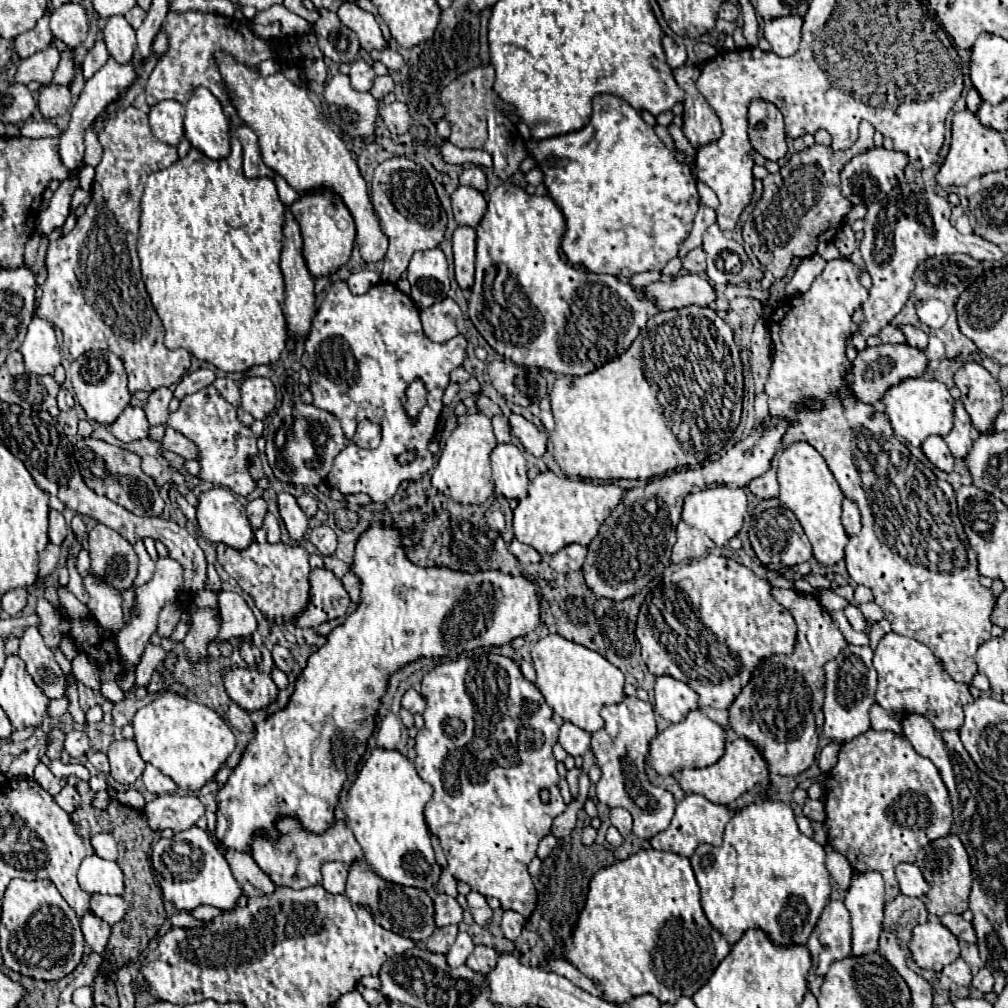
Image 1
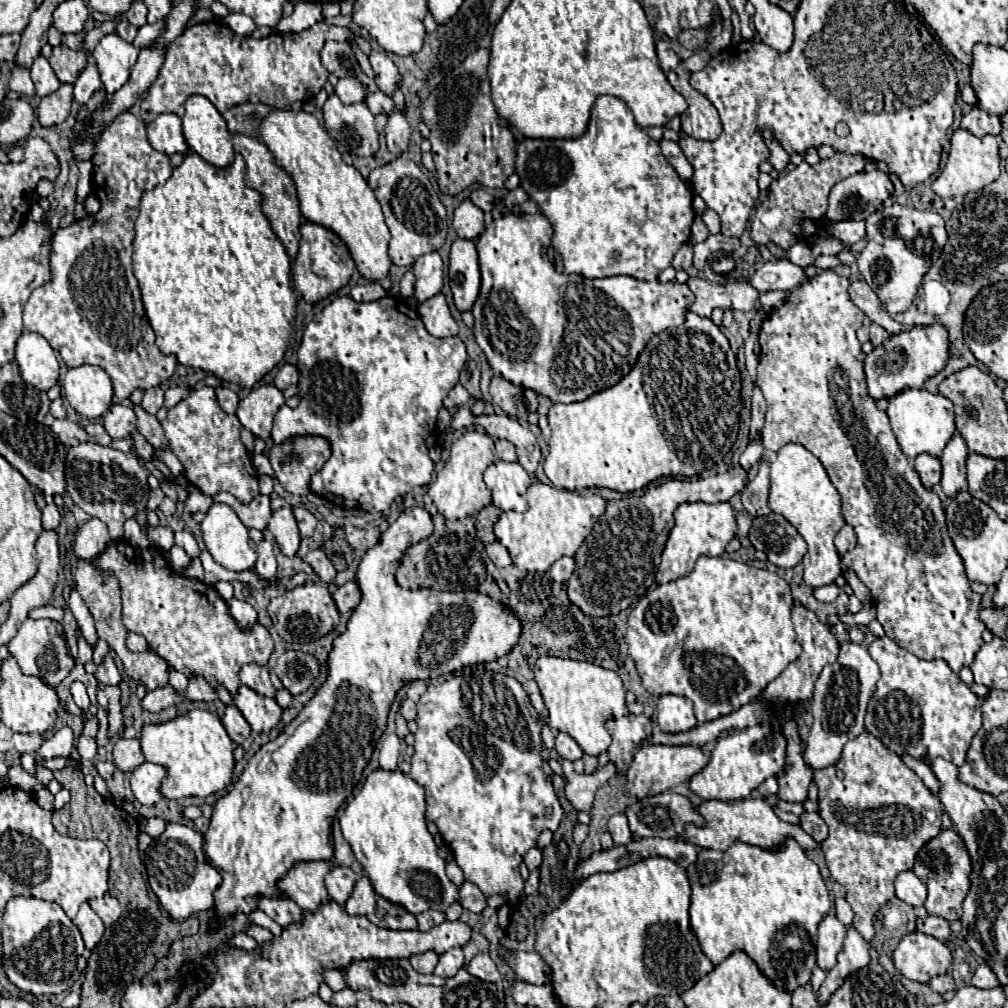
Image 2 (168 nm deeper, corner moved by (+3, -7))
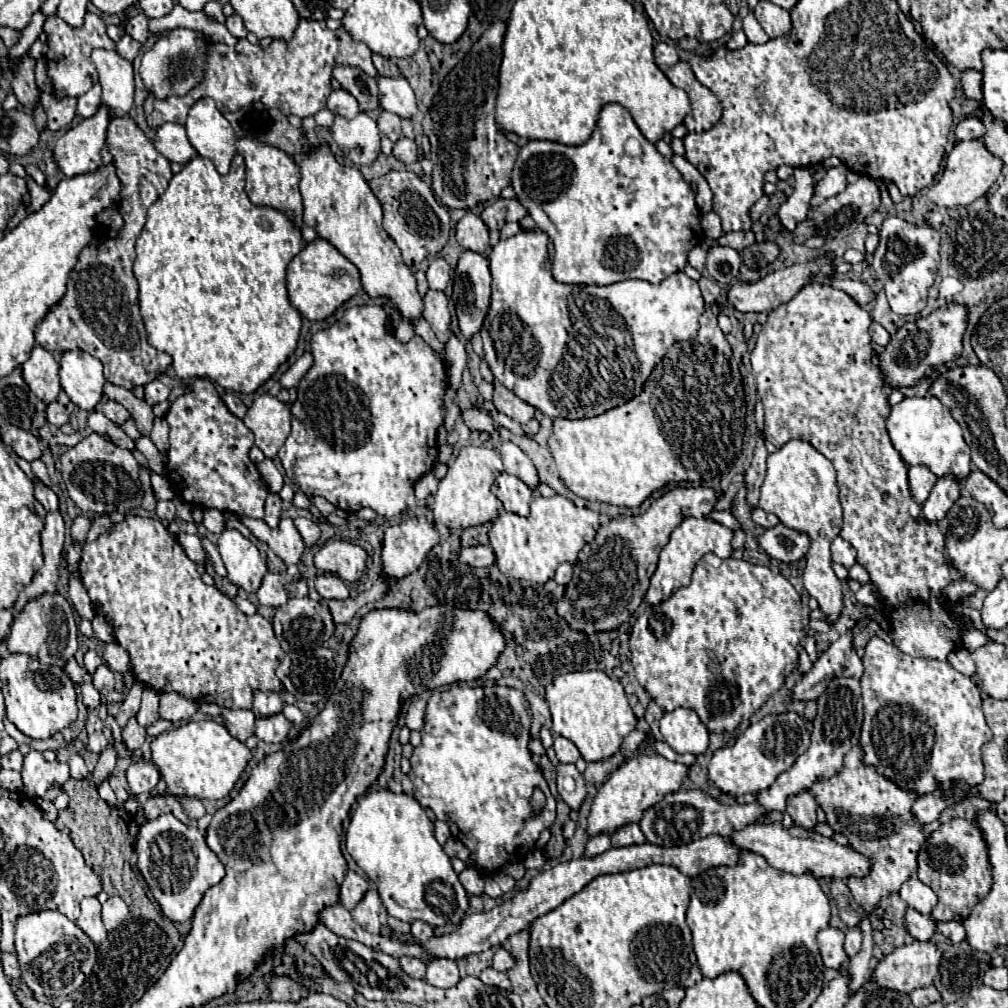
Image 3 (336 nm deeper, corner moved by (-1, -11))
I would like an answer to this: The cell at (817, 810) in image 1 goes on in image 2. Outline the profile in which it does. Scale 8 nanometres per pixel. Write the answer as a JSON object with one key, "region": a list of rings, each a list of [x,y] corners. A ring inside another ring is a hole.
{"region":[[[803,811],[801,813],[801,829],[807,835],[811,835],[815,841],[819,841],[819,843],[827,837],[827,825],[825,825],[825,821],[817,813]]]}

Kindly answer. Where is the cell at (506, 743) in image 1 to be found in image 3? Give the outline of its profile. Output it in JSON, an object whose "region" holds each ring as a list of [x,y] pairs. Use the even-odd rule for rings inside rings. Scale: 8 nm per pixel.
{"region":[[[451,685],[447,689],[437,689],[433,691],[429,703],[427,703],[427,713],[425,713],[425,721],[427,725],[421,729],[421,745],[413,749],[413,755],[411,755],[411,773],[409,773],[409,779],[413,781],[415,785],[415,797],[417,801],[423,805],[423,807],[429,807],[433,809],[433,813],[437,815],[437,819],[445,821],[449,827],[451,827],[451,835],[455,839],[459,839],[463,845],[467,845],[473,853],[473,861],[477,863],[475,867],[481,869],[483,873],[493,873],[497,871],[499,867],[503,867],[507,861],[523,861],[525,855],[535,847],[535,841],[539,837],[539,833],[543,829],[549,829],[555,821],[555,799],[547,787],[547,781],[541,773],[541,769],[533,763],[531,759],[531,753],[527,749],[527,743],[529,743],[529,723],[531,723],[531,711],[529,711],[529,703],[525,699],[525,695],[517,689],[511,689],[511,687],[501,687],[501,685],[483,685],[481,687],[461,687],[461,685]],[[533,789],[541,789],[547,797],[547,803],[543,807],[543,811],[539,815],[533,815],[531,813],[531,795],[533,795]]]}

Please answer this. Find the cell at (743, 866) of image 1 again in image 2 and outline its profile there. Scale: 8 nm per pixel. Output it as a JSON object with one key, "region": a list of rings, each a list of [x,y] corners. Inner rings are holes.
{"region":[[[785,839],[777,851],[733,843],[727,851],[703,849],[693,865],[687,867],[691,883],[691,927],[703,947],[703,953],[719,965],[719,957],[729,957],[733,951],[745,951],[759,969],[779,987],[795,991],[799,985],[807,985],[811,971],[815,969],[815,941],[817,925],[827,915],[831,901],[819,867],[807,857],[803,847],[795,839]]]}

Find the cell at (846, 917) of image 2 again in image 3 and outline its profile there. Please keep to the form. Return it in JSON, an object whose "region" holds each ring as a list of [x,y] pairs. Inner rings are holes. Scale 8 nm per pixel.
{"region":[[[853,927],[847,931],[847,939],[845,939],[845,951],[849,957],[855,957],[861,949],[861,931],[859,927]]]}

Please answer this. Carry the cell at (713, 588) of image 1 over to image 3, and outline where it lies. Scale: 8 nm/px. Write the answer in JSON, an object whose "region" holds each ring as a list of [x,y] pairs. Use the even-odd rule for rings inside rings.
{"region":[[[705,553],[701,557],[701,561],[697,563],[695,571],[693,571],[693,579],[691,579],[689,587],[677,589],[673,593],[673,597],[669,597],[667,601],[655,605],[655,607],[647,607],[645,613],[635,621],[635,625],[631,629],[629,645],[631,645],[631,663],[633,663],[633,669],[635,669],[637,681],[641,683],[641,687],[653,697],[653,701],[663,711],[673,711],[677,707],[693,709],[711,733],[725,733],[725,731],[737,729],[741,721],[749,719],[775,691],[779,691],[783,687],[787,675],[799,663],[799,651],[801,651],[803,635],[805,633],[803,633],[803,623],[801,623],[801,597],[783,575],[773,573],[769,567],[753,565],[745,559],[733,559],[733,557],[721,559],[721,557],[715,557],[713,553]]]}

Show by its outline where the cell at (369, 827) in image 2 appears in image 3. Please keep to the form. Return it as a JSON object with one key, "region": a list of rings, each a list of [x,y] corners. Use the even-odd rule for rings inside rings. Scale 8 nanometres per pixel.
{"region":[[[389,789],[367,793],[359,801],[355,815],[351,817],[351,823],[347,829],[347,851],[355,859],[355,863],[365,871],[365,875],[371,881],[375,881],[379,897],[387,913],[391,913],[391,917],[397,917],[409,923],[419,919],[429,923],[431,927],[439,927],[447,923],[459,925],[461,919],[465,917],[469,909],[469,895],[463,889],[457,873],[453,871],[449,855],[437,843],[433,835],[431,819],[425,815],[423,807],[411,795],[405,795],[405,793],[397,795],[397,793],[391,793]]]}

